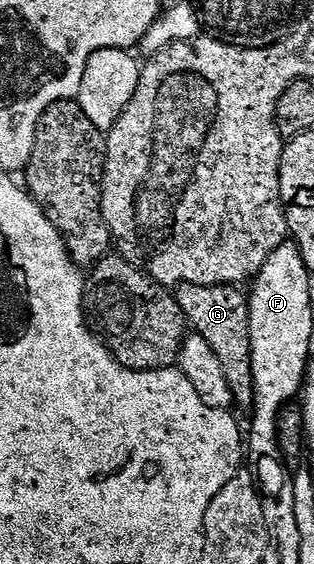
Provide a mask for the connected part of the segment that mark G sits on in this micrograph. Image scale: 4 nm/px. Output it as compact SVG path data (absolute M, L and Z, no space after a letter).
M185 286L176 291L175 297L177 303L181 306L181 313L185 315L188 325L191 327L192 333L203 336L203 340L207 340L207 344L211 344L211 352L215 352L216 358L219 359L219 365L223 368L223 376L227 376L227 384L233 393L233 401L239 407L252 407L253 405L253 377L251 376L251 364L249 360L249 304L244 293L240 294L237 286Z

